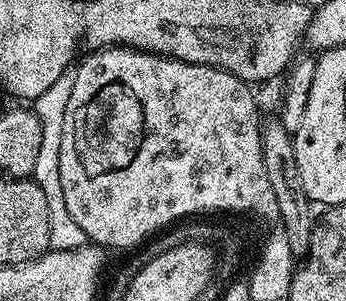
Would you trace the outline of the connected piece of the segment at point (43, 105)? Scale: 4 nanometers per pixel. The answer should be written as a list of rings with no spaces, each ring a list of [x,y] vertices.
[[[68,70],[45,90],[33,102],[33,111],[41,122],[41,150],[38,151],[37,164],[34,166],[31,176],[41,186],[45,193],[45,202],[49,205],[49,218],[51,219],[51,233],[49,242],[51,248],[57,251],[75,250],[88,243],[85,230],[73,222],[69,209],[65,206],[65,194],[61,194],[61,138],[65,130],[65,106],[69,106],[69,98],[73,94],[73,82],[75,81],[74,71]]]

